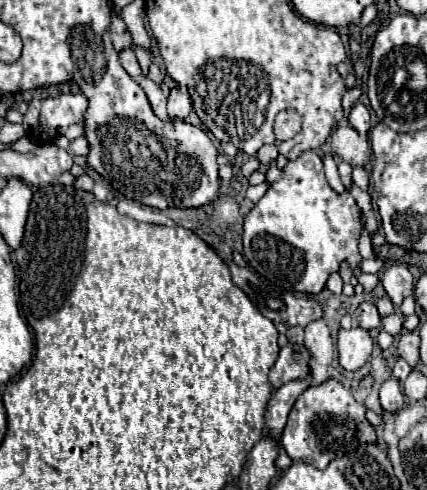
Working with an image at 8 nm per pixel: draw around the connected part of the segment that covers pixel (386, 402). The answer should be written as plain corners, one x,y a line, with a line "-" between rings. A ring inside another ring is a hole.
388,378
380,388
380,404
386,412
398,412
404,406
404,394
396,378

